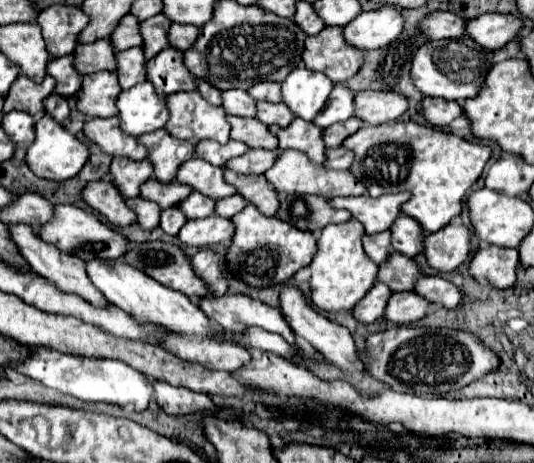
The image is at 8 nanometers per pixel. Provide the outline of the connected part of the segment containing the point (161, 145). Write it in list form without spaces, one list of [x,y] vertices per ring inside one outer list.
[[[158,129],[154,133],[146,133],[138,137],[142,145],[146,145],[150,153],[150,161],[154,165],[154,179],[170,183],[176,179],[176,173],[182,163],[194,157],[196,143],[194,141],[182,141],[166,133],[166,129]]]

